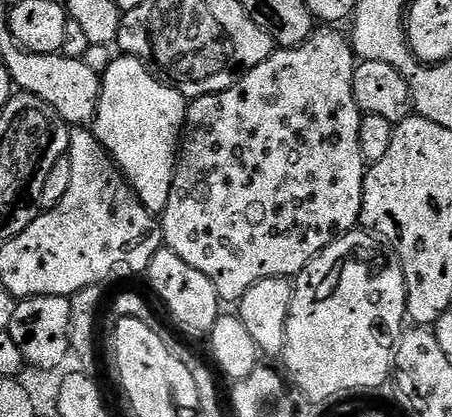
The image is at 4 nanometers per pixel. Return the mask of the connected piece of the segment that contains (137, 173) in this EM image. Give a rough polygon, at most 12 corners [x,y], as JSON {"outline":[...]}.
{"outline":[[135,57],[100,80],[92,132],[161,215],[187,98]]}

